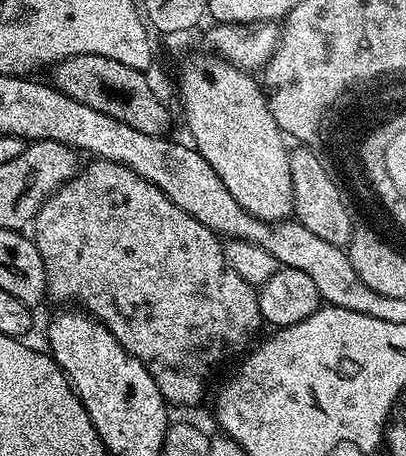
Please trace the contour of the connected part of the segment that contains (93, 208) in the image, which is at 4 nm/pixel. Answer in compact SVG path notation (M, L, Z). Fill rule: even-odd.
M102 157L92 161L94 162L90 163L85 170L83 167L63 186L59 186L44 201L42 208L36 214L34 241L42 256L42 264L46 272L47 297L53 298L56 302L64 302L60 304L75 304L79 309L91 314L93 318L97 318L116 337L118 344L126 348L126 352L130 352L139 362L143 362L150 376L154 376L154 384L158 384L165 402L173 407L196 406L203 400L204 393L208 390L208 381L211 380L216 366L230 361L235 354L243 355L257 341L256 333L259 332L260 326L262 327L257 287L251 286L249 282L242 280L242 276L238 276L238 272L234 272L228 257L224 254L224 246L218 235L198 220L194 220L194 216L178 208L178 204L171 202L153 182L148 182L138 172L124 166L121 162L109 162Z

